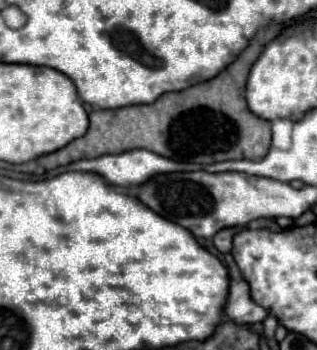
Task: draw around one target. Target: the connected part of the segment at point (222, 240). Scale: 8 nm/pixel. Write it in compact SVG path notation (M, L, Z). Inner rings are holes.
M226 228L226 230L220 230L220 232L212 238L216 250L222 252L222 254L230 252L230 248L232 248L232 236L234 236L238 230L240 230L240 228Z

